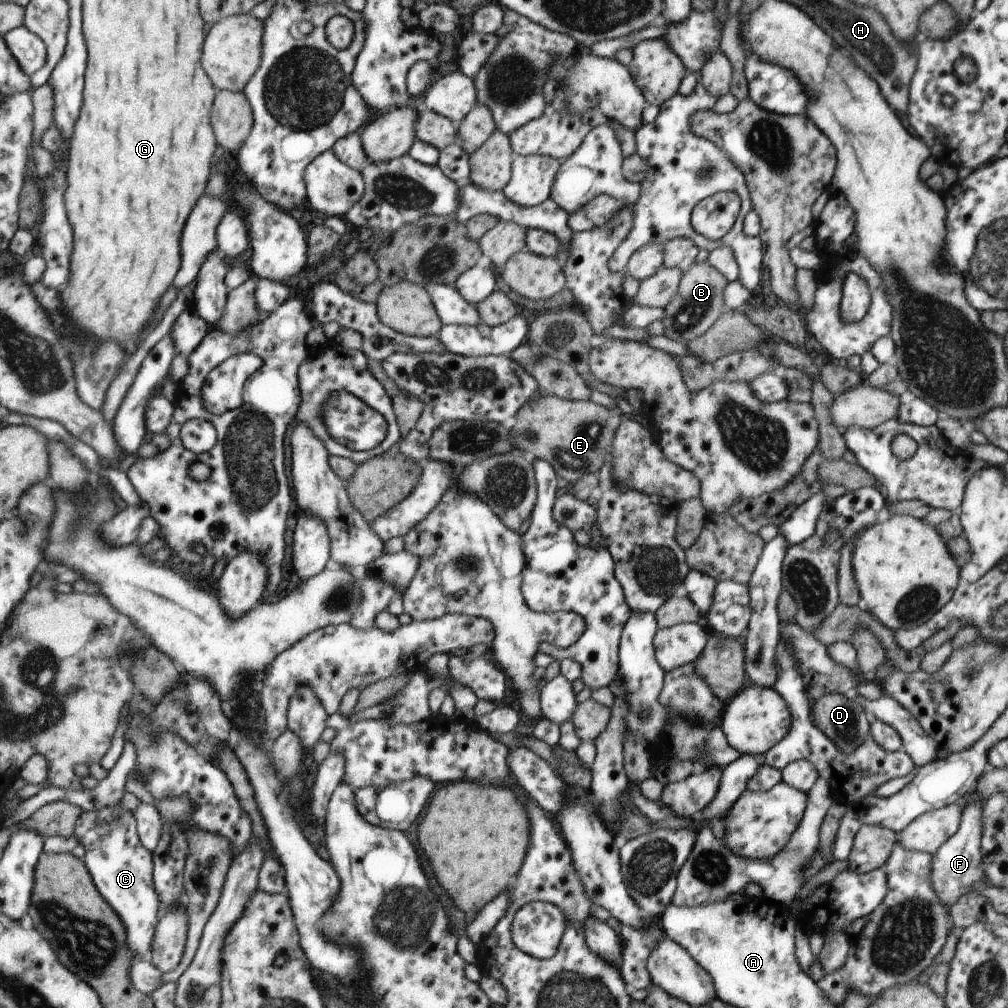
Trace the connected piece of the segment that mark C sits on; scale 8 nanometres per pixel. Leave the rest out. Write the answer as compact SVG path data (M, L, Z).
M121 805L87 811L77 821L74 834L86 848L88 869L97 888L126 924L128 945L135 958L152 954L163 906L154 881L154 858L140 841L136 816Z

